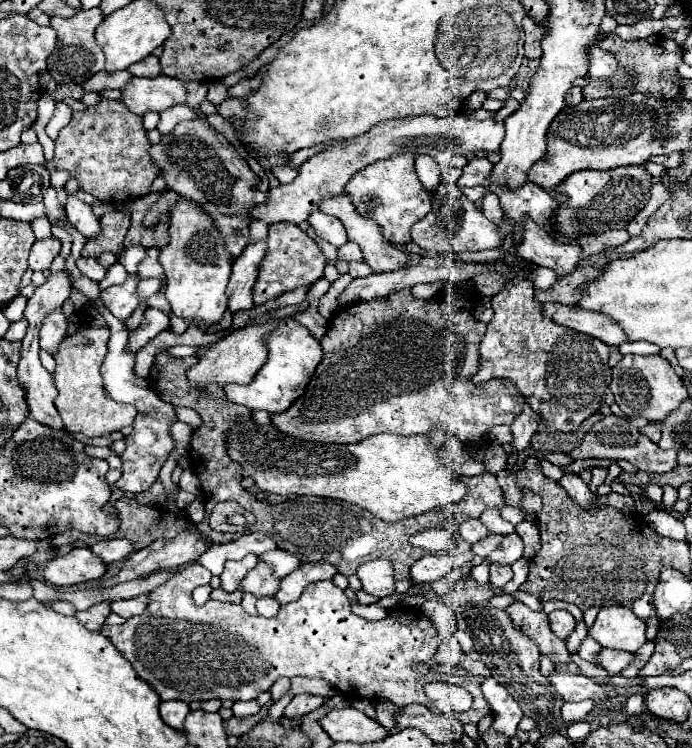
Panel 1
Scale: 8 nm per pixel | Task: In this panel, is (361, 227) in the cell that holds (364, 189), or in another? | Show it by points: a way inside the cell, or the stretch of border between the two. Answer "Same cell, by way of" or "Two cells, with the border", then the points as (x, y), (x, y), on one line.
Two cells, with the border (344, 191), (349, 195), (353, 206), (355, 206), (361, 216), (375, 220), (381, 227), (383, 236), (389, 242), (401, 247)

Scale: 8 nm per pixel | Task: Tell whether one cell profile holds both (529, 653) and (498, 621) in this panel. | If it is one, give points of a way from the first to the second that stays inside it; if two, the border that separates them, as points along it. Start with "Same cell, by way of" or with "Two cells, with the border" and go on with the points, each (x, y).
Same cell, by way of (509, 632)

